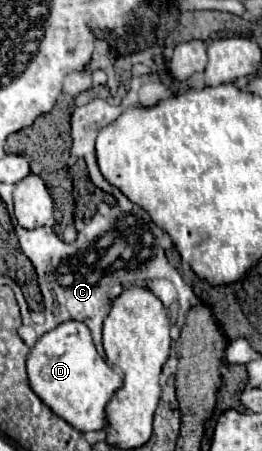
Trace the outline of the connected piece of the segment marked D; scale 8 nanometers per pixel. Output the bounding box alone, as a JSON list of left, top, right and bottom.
[26,320,122,432]

